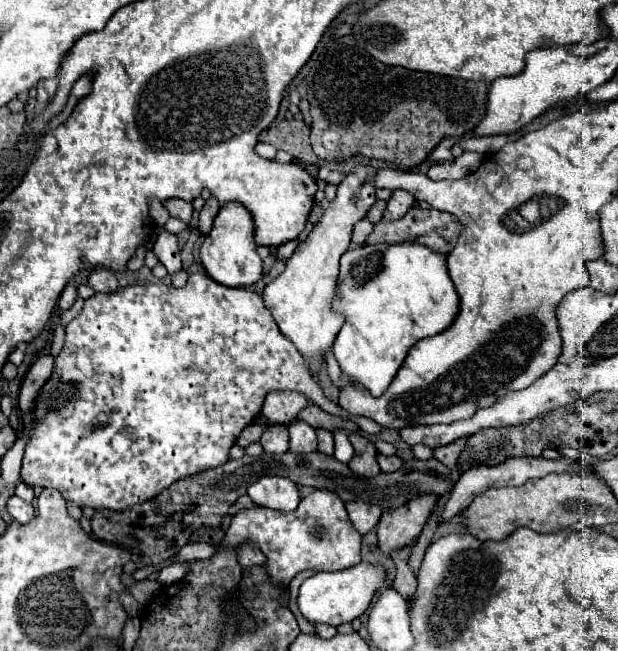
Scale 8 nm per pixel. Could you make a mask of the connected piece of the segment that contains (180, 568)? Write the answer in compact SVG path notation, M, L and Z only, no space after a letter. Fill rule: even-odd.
M189 562L184 563L174 563L170 566L164 567L158 577L158 582L160 585L171 585L177 581L181 581L185 575L187 575L187 571L189 570Z

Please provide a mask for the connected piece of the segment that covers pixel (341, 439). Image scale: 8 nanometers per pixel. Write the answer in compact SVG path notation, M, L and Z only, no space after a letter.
M333 431L333 437L335 437L335 457L343 463L349 463L349 459L353 457L353 447L351 447L347 435Z

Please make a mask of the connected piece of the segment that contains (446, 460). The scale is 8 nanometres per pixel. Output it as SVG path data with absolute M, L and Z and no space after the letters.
M467 437L457 439L457 441L453 441L451 445L439 447L439 449L435 449L435 457L437 457L443 465L447 465L447 467L455 467L455 463L457 463L457 459L459 459L459 453L463 451L465 443L467 443Z

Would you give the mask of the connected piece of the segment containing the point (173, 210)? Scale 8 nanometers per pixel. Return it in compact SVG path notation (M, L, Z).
M167 199L163 205L165 205L165 209L169 211L171 217L181 219L183 223L189 223L191 221L191 213L193 213L191 203L187 203L183 199Z

